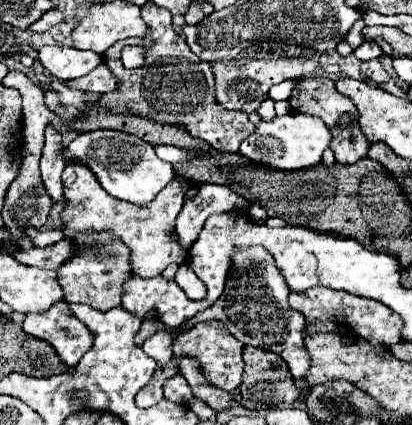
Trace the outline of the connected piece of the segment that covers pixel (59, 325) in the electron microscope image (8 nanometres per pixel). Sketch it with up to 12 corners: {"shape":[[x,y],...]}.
{"shape":[[65,301],[27,315],[23,329],[75,367],[93,341]]}

